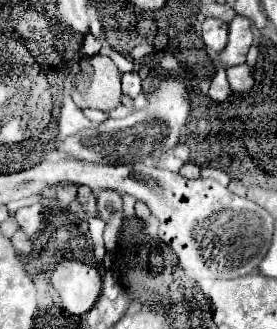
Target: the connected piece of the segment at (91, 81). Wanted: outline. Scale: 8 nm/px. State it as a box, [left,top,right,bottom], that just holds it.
[72,54,120,112]

